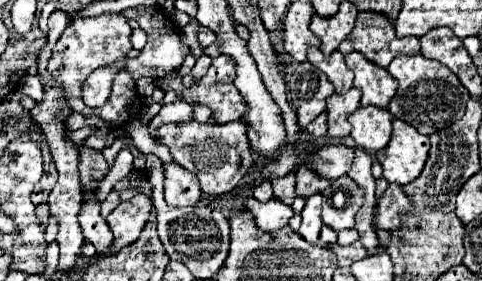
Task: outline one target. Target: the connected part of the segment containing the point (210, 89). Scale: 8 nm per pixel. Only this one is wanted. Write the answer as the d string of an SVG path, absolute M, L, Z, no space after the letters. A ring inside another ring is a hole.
M219 55L217 59L213 59L207 75L205 75L197 85L193 85L193 87L189 87L189 89L183 87L179 73L169 73L167 77L163 77L163 79L157 81L157 83L159 83L159 87L161 87L163 91L169 91L169 89L181 91L183 97L185 97L185 101L199 101L201 105L211 107L215 123L229 123L229 121L241 119L241 115L245 113L245 103L241 101L241 93L237 91L235 85L231 85L231 83L233 83L233 75L235 75L233 61L227 59L227 55Z

